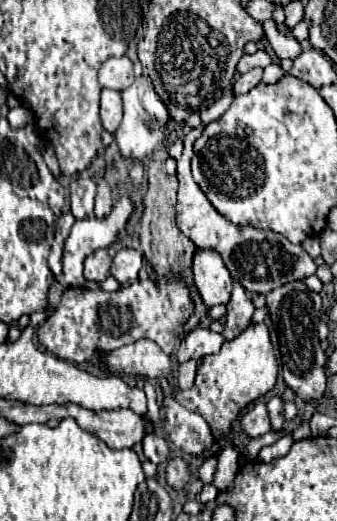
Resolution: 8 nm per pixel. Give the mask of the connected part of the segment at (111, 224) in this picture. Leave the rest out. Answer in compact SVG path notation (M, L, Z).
M122 191L118 201L112 205L112 211L104 217L104 219L98 219L96 215L90 215L88 219L76 219L72 231L70 231L70 237L66 239L66 245L64 245L64 269L62 269L62 275L58 277L58 281L64 285L64 287L82 287L86 283L84 275L82 275L82 261L86 255L90 255L92 251L96 249L102 249L102 247L110 247L116 237L120 235L120 231L126 227L126 223L130 221L134 213L134 201L130 197L130 191Z

